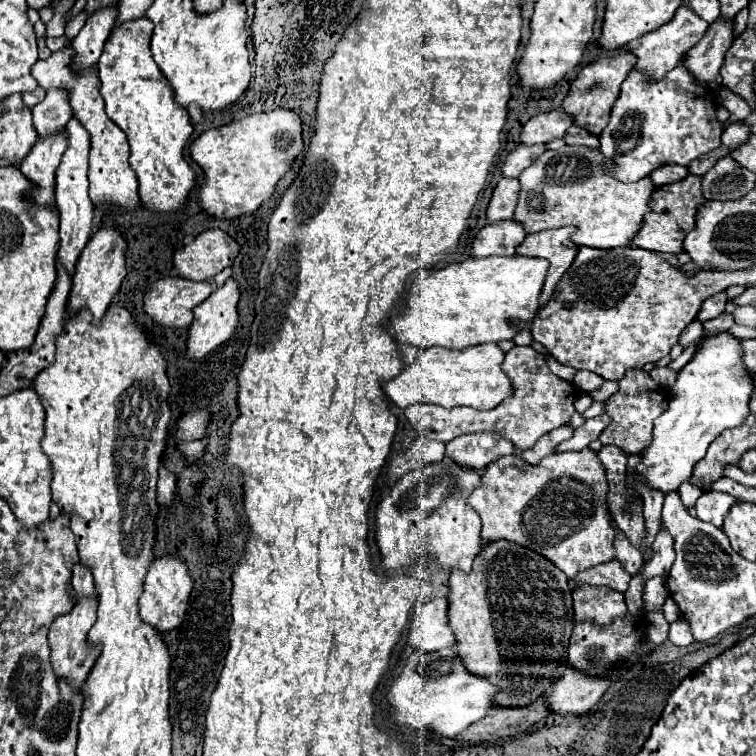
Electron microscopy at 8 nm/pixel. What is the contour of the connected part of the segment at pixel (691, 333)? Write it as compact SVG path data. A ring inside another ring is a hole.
M693 320L683 332L681 332L681 336L679 336L679 342L687 348L691 342L695 342L699 336L703 334L703 324L699 322L699 320Z

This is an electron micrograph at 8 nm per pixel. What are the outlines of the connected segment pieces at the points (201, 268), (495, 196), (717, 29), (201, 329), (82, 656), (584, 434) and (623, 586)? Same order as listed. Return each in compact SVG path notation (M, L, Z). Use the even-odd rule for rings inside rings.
M205 230L193 244L173 254L173 264L183 278L211 280L223 268L231 266L239 254L239 244L223 230Z
M501 178L491 194L489 206L487 206L487 222L501 222L509 220L515 212L517 204L517 194L519 194L519 180L517 178Z
M719 18L713 22L707 30L707 34L701 38L697 46L693 46L683 64L701 80L701 84L709 84L709 88L716 90L722 83L720 74L723 56L729 50L733 42L733 24Z
M227 280L215 294L211 294L201 306L193 310L195 318L189 326L189 336L187 336L187 358L189 360L201 360L207 356L213 348L229 340L237 328L237 302L239 302L239 288L235 280Z
M85 596L71 608L71 612L67 612L65 616L57 616L57 620L49 628L49 646L51 646L53 670L57 676L65 676L75 688L87 680L97 656L101 654L101 646L87 642L87 634L89 634L91 626L95 624L95 618L97 618L95 612L97 612L97 598Z
M599 414L591 420L585 420L585 424L579 426L569 440L565 440L557 446L557 452L569 452L569 450L577 452L577 450L587 448L593 440L599 438L599 434L609 426L609 422L611 422L611 418L605 414Z
M609 560L585 572L579 572L575 578L569 578L569 586L571 590L575 590L581 584L591 584L591 586L607 586L617 592L625 592L629 586L629 580L631 576L623 570L623 566L617 560Z

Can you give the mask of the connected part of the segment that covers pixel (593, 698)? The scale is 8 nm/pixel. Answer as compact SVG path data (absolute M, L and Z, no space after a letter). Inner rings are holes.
M567 668L565 674L553 684L551 692L545 694L545 702L551 714L575 714L581 716L589 712L603 692L609 688L611 680L615 680L619 674L613 678L591 678L585 676L583 672L575 672L573 668Z

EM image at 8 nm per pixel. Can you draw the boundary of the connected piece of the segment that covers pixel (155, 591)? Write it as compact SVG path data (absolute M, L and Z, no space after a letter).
M163 556L163 558L155 560L147 570L143 594L137 602L141 620L145 620L145 624L153 626L159 632L169 632L169 630L177 628L185 618L187 598L191 594L191 588L193 588L193 578L189 576L187 566L177 556Z

